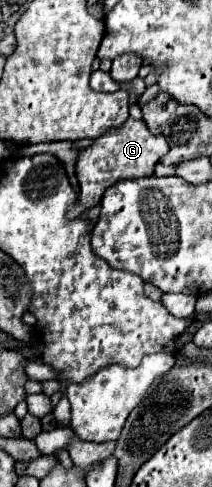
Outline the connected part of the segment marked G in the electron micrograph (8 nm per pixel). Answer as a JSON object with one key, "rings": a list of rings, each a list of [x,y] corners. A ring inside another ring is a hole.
{"rings":[[[127,118],[127,122],[119,128],[107,130],[103,136],[93,140],[91,146],[83,148],[77,158],[77,180],[79,180],[79,200],[77,204],[67,212],[69,218],[79,218],[85,210],[101,202],[103,192],[123,180],[123,178],[139,178],[139,176],[151,176],[155,164],[159,162],[161,156],[165,156],[169,150],[169,144],[163,134],[153,134],[143,120]]]}

